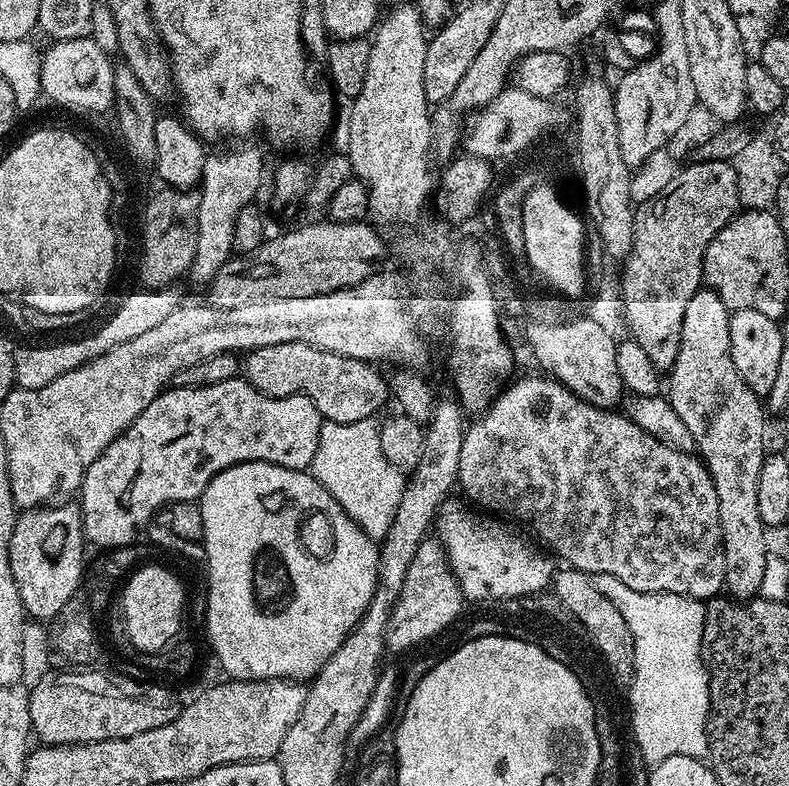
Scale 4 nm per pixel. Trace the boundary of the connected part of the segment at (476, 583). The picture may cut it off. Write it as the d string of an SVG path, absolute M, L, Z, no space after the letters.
M456 498L445 500L434 521L435 535L448 555L448 564L460 583L463 599L470 602L474 596L513 596L520 600L543 593L543 588L553 583L554 567L539 552L541 549L535 543L527 544L515 532L517 529L503 519L481 514L464 504L459 504Z

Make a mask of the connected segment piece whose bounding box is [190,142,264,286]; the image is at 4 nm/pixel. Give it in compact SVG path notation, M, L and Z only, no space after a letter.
M244 142L241 148L232 148L229 152L216 152L204 157L204 178L198 188L200 201L196 211L196 249L190 269L190 277L196 284L207 286L212 283L212 279L218 274L218 270L233 255L234 249L234 222L238 214L246 205L253 203L257 198L256 191L260 188L260 171L263 170L264 156L254 145Z

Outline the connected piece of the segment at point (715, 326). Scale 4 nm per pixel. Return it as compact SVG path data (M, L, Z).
M702 286L696 291L694 298L690 298L690 302L686 306L686 315L682 318L682 334L678 346L678 358L674 358L672 367L666 376L666 398L671 402L674 414L678 414L678 418L682 418L682 422L686 422L686 430L690 430L690 434L694 434L696 452L699 459L704 461L704 467L708 469L710 478L714 482L714 490L718 490L718 514L722 526L724 561L726 562L724 588L727 595L737 602L753 599L759 593L762 574L765 573L766 560L770 553L768 540L764 537L766 525L764 525L762 518L758 514L758 474L762 472L762 462L766 455L766 449L764 449L764 416L766 417L766 408L758 393L750 390L750 386L746 386L746 382L742 382L742 374L738 374L738 370L734 366L734 358L730 358L730 309L722 302L722 298L718 298L718 294L713 288Z

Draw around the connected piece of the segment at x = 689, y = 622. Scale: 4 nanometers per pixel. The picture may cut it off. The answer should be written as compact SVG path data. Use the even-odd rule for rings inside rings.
M636 591L634 642L642 644L642 666L633 664L632 679L628 684L628 702L632 708L635 747L639 748L649 765L661 764L671 756L689 756L699 760L708 755L709 676L701 646L705 610L703 601L691 599L689 596Z

